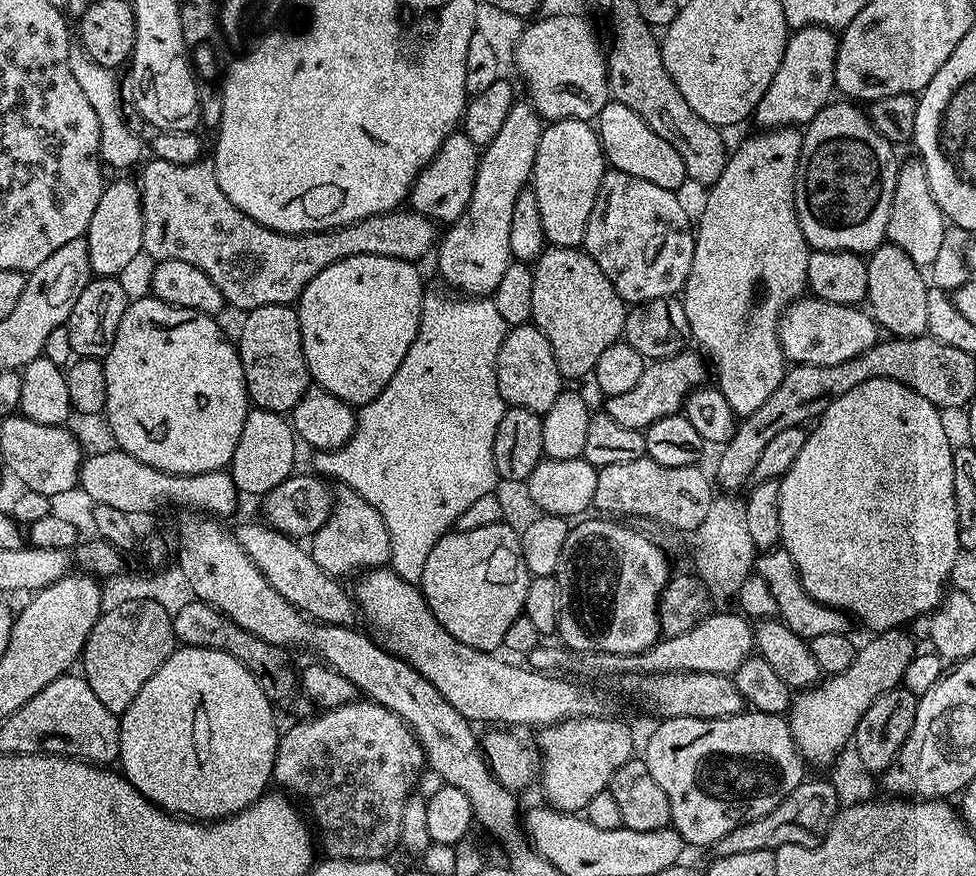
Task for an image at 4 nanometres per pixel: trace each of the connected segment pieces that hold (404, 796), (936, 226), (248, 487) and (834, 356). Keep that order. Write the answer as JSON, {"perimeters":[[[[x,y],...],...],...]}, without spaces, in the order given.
{"perimeters":[[[[349,700],[319,714],[313,720],[298,721],[285,732],[283,729],[272,767],[275,783],[297,801],[304,800],[312,811],[311,823],[314,828],[316,823],[319,843],[324,843],[331,859],[391,857],[400,842],[402,808],[426,768],[422,746],[398,714],[374,700]]],[[[919,162],[901,163],[897,169],[894,198],[890,206],[887,243],[898,246],[898,250],[906,250],[915,264],[931,266],[934,258],[938,258],[945,227],[944,212],[938,202],[934,202],[934,194],[930,194],[930,182],[926,182],[924,165]]],[[[251,407],[244,415],[242,435],[236,440],[235,454],[228,463],[237,491],[263,496],[287,480],[295,471],[296,444],[298,438],[285,415]]],[[[801,298],[781,314],[778,334],[785,357],[793,365],[834,366],[870,350],[878,339],[878,325],[863,307]]]]}

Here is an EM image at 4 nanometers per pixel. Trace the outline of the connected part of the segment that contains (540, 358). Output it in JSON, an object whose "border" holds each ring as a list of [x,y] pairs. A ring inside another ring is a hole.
{"border":[[[531,322],[509,327],[502,350],[498,350],[496,377],[505,405],[531,412],[548,412],[550,406],[554,406],[554,398],[558,398],[562,391],[562,377],[558,362],[554,362],[554,350],[550,350],[546,334],[542,334],[542,330],[538,330]]]}

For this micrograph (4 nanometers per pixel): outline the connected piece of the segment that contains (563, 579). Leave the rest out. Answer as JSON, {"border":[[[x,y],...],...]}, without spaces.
{"border":[[[616,518],[581,519],[568,530],[566,546],[558,562],[556,581],[562,586],[559,639],[574,652],[605,652],[606,654],[638,654],[654,646],[660,635],[660,595],[668,585],[668,556],[648,536],[627,528]]]}

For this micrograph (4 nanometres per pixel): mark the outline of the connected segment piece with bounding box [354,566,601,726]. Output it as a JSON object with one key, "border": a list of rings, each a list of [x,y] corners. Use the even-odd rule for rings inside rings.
{"border":[[[385,566],[365,571],[357,580],[360,581],[357,582],[356,588],[354,587],[354,599],[359,615],[369,624],[367,627],[375,633],[379,643],[387,652],[400,656],[411,668],[418,670],[418,674],[422,674],[422,678],[426,678],[426,682],[430,682],[434,690],[438,690],[438,694],[442,694],[446,702],[450,702],[450,706],[454,706],[454,710],[458,710],[458,714],[465,716],[469,722],[475,722],[477,725],[486,724],[485,726],[495,724],[547,726],[579,716],[594,716],[601,711],[599,694],[591,692],[584,684],[575,684],[572,681],[575,679],[565,678],[560,674],[537,672],[534,668],[520,662],[513,662],[496,652],[474,650],[474,646],[466,646],[458,642],[458,638],[450,635],[438,622],[438,618],[434,618],[424,593],[419,587],[406,582],[397,572],[393,572],[391,567]]]}

